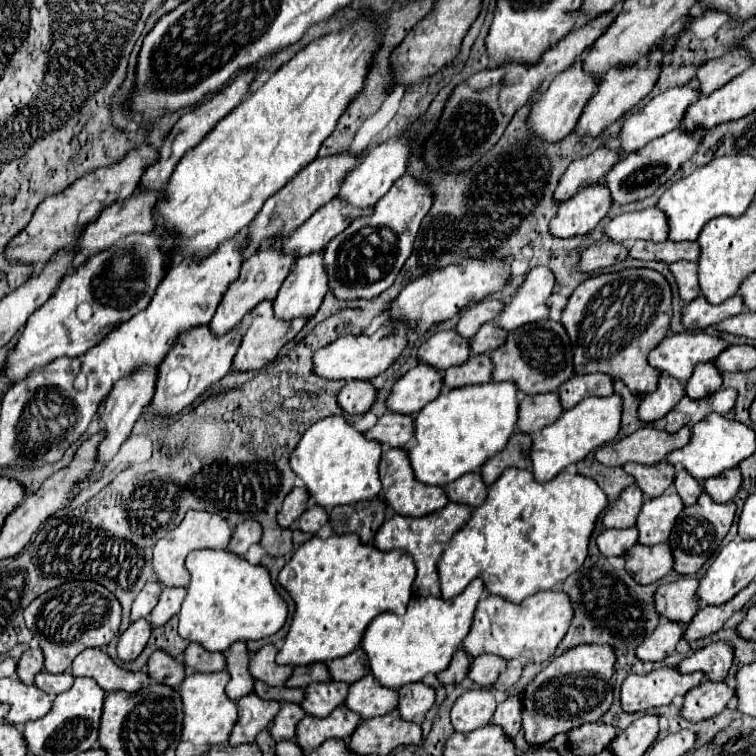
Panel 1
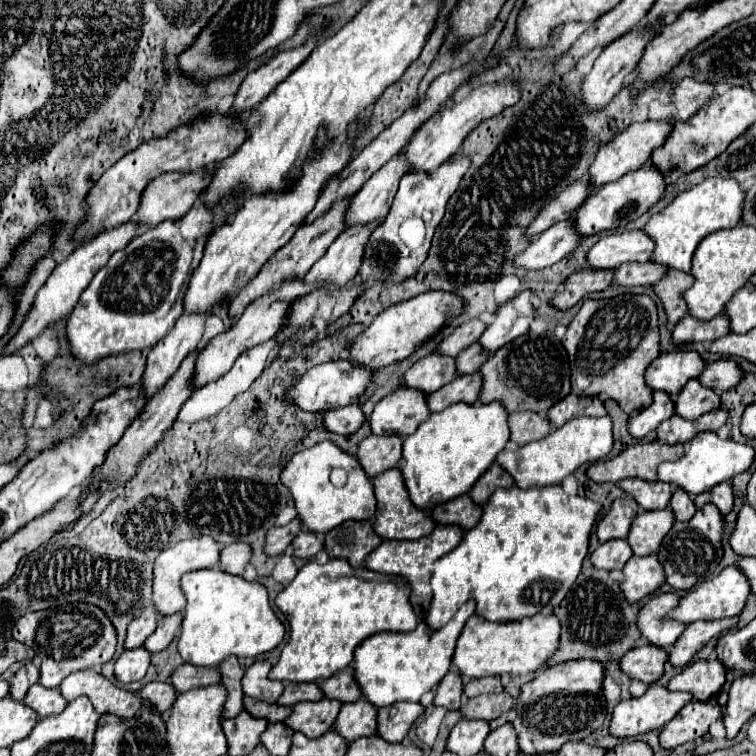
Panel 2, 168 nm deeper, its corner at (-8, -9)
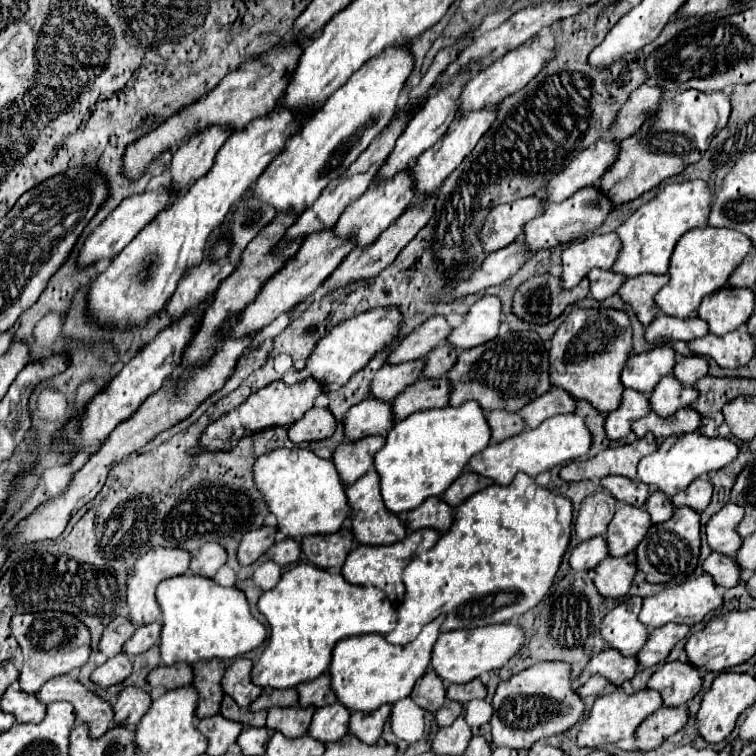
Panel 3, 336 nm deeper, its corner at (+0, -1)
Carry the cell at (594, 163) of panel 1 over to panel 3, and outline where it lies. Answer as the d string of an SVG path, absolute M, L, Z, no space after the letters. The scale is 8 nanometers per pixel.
M535 196L491 208L479 230L479 242L483 246L483 252L491 254L515 242L523 234L523 226L541 212L543 202Z

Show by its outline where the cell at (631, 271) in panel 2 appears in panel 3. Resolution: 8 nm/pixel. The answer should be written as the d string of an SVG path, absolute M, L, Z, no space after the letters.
M593 268L589 274L589 284L591 284L591 290L589 290L589 296L597 302L603 302L605 298L613 296L619 286L625 282L625 276L619 276L619 274L613 274L609 270L599 270L599 268Z

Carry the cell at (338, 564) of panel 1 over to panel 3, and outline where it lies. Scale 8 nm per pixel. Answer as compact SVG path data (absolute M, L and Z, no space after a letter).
M297 564L283 572L273 590L263 592L257 602L269 624L269 642L255 662L251 682L261 688L295 688L301 682L325 674L331 652L339 640L363 634L387 634L397 626L397 614L383 592L373 586L353 586L341 574L331 576L313 564Z

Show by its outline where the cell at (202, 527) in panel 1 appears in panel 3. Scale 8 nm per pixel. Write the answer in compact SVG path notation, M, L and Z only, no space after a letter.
M151 548L147 554L143 554L131 568L129 576L127 576L127 620L133 626L145 626L151 622L159 620L159 604L155 600L155 588L161 580L167 580L171 576L179 576L185 574L185 570L189 568L191 562L191 554L185 550L177 550L177 548Z

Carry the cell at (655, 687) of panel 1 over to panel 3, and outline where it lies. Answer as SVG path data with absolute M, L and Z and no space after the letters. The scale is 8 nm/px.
M621 688L603 694L601 698L595 700L591 706L587 718L581 722L579 734L577 734L577 746L579 748L599 748L601 744L615 744L619 740L631 738L637 730L637 726L653 714L659 706L663 706L659 692L655 690L639 690L635 694L625 694Z

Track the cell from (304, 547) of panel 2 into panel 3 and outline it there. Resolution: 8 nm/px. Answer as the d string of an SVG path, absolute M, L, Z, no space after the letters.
M283 538L267 550L267 558L273 560L275 564L279 564L281 568L289 566L289 564L295 564L299 560L299 556L301 556L299 542L291 540L291 538Z

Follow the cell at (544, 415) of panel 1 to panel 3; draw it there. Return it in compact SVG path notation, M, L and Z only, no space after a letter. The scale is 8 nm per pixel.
M493 410L489 416L487 416L487 424L491 428L491 438L495 442L501 442L501 440L507 440L519 432L525 430L525 422L519 414L513 414L513 412L505 412L505 410Z

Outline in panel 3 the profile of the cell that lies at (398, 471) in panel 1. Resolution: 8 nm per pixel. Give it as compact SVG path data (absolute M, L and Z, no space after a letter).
M367 472L363 478L359 478L355 484L347 488L347 500L349 500L349 520L351 520L351 532L355 536L357 544L363 546L387 546L395 544L405 538L405 526L399 522L399 518L383 508L381 492L379 492L379 476L377 472Z

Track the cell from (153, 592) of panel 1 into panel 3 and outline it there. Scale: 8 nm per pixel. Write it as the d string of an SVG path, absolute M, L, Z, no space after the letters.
M123 616L115 618L115 620L105 628L105 632L103 632L101 640L99 640L99 652L105 654L105 658L117 656L117 654L121 652L123 644L131 638L133 632L135 632L135 626L133 626L127 618L123 618Z

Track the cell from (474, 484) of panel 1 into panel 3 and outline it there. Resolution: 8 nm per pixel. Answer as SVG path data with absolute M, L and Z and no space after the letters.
M429 498L419 508L407 514L405 526L407 526L407 532L433 528L443 534L451 528L451 522L453 522L453 508L447 506L441 498Z

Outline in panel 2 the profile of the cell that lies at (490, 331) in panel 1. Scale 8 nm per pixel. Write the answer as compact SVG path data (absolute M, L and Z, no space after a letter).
M475 342L475 344L471 344L469 348L465 348L465 350L457 356L457 372L459 372L459 374L473 374L473 372L477 372L477 370L483 366L483 362L485 362L489 356L491 356L491 352L485 352L485 350L481 348L481 344Z

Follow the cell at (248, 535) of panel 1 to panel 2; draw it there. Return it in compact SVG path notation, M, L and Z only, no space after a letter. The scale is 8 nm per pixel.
M243 542L229 544L221 550L219 568L229 574L243 574L247 562L251 560L251 552L253 552L251 544L243 544Z

